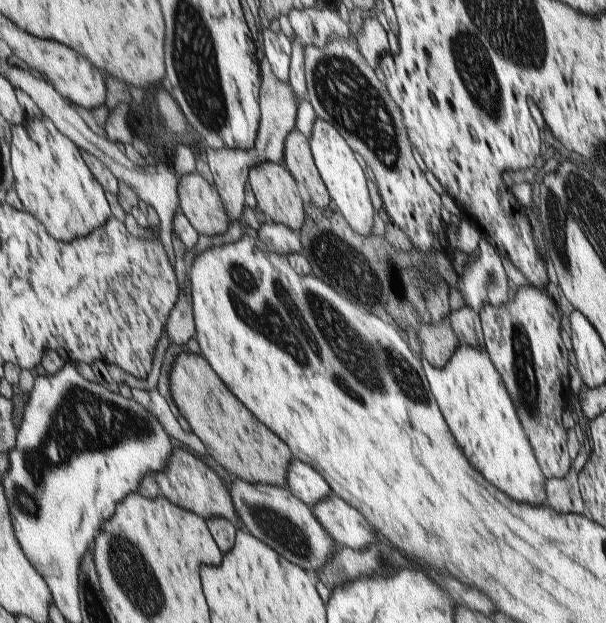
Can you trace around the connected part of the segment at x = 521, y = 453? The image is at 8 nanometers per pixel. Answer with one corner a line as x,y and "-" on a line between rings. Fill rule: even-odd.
459,344
445,366
433,367
426,360
424,368
429,390
436,396
436,402
461,450
473,458
473,466
477,466
477,470
481,470
493,486
501,486
509,498
517,498
517,502
529,502
533,506
546,504
545,478
501,376
493,367
484,346

